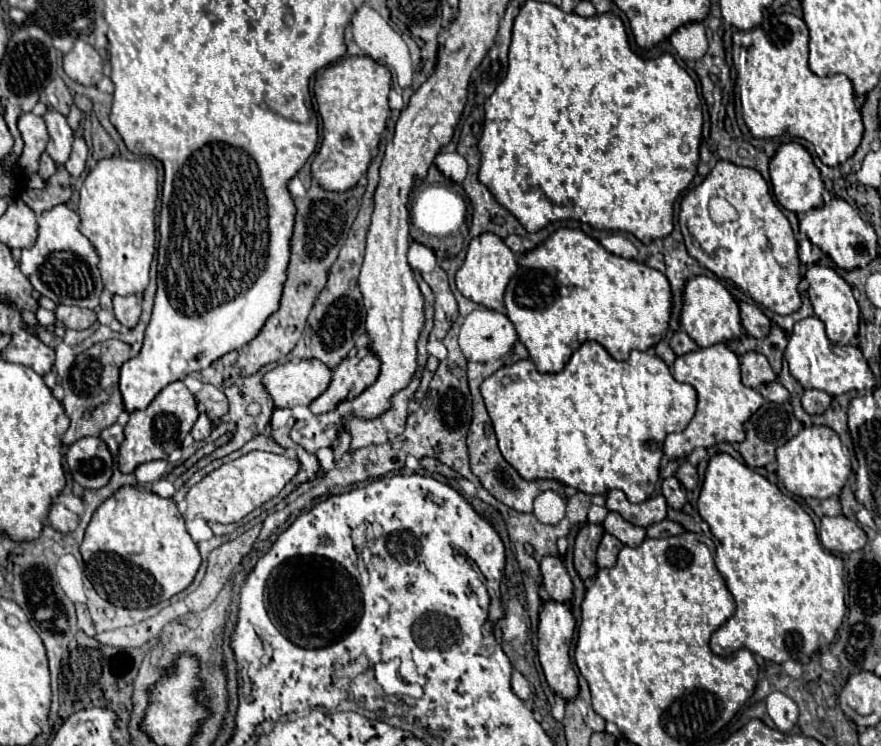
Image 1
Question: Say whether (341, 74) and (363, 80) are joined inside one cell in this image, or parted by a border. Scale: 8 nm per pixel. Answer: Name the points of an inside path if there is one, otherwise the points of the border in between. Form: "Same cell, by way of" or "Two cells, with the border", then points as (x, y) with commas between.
Same cell, by way of (353, 74)

